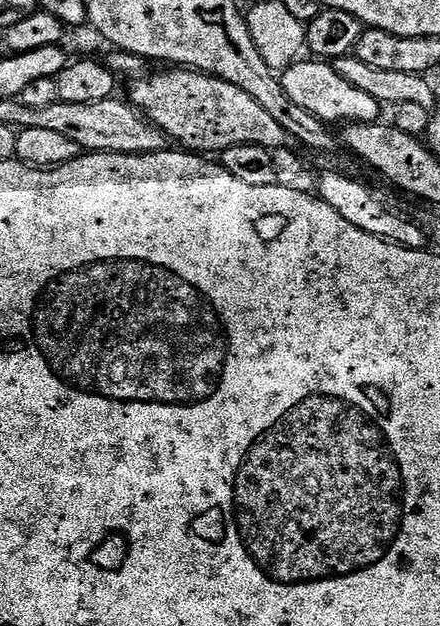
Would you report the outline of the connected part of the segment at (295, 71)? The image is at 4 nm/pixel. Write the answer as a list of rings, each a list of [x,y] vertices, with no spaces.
[[[307,58],[307,63],[303,61],[293,62],[286,70],[281,72],[282,88],[300,109],[308,109],[318,119],[333,121],[342,119],[351,123],[377,123],[379,122],[380,104],[376,97],[368,97],[361,89],[356,89],[349,81],[344,81],[340,73],[329,62],[319,61],[317,58]]]

